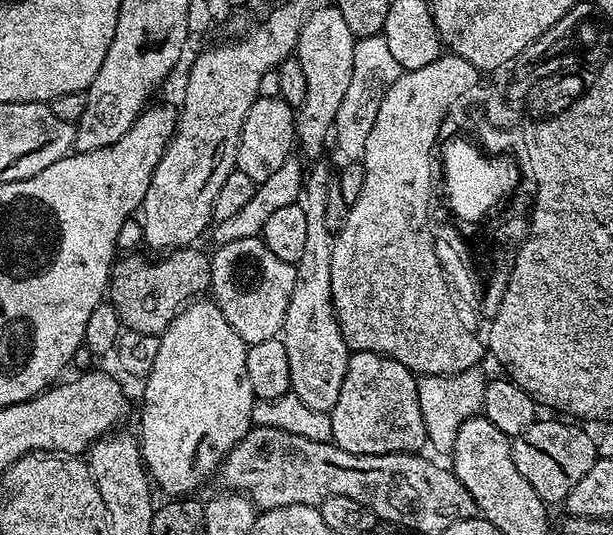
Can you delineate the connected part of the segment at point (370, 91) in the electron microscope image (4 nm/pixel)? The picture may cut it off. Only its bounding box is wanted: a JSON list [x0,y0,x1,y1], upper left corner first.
[333,34,401,160]

